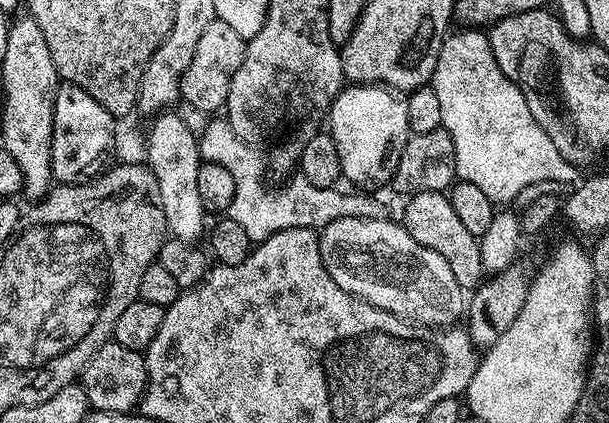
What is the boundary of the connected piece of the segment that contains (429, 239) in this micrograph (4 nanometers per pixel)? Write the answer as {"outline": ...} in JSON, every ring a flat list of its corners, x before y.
{"outline":[[430,190,410,195,406,199,407,207,403,210,402,225,407,227,409,236,417,240,425,248,433,248,437,256,442,256,449,268,453,268,453,276,457,276,457,284,462,286,464,291,472,291,475,281,481,278,479,268,479,239,476,234,469,232,465,224,461,224,461,219,457,212,453,212,450,197,446,193]]}

